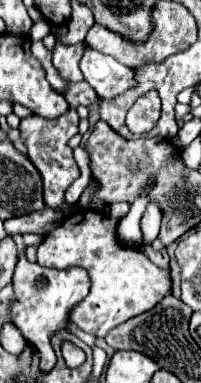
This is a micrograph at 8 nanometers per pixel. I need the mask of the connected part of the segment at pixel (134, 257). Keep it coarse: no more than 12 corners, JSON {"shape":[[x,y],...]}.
{"shape":[[74,212],[44,236],[40,266],[86,266],[70,322],[96,338],[152,310],[170,270],[120,246],[120,220]]}

